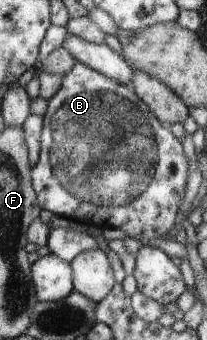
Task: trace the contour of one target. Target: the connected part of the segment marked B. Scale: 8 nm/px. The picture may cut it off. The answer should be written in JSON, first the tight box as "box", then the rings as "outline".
{"box":[31,62,190,304],"outline":[[[76,62],[62,76],[61,87],[47,101],[40,158],[31,168],[32,188],[38,206],[41,210],[49,210],[58,217],[72,219],[83,226],[121,228],[134,239],[139,239],[142,246],[135,255],[133,272],[137,290],[160,304],[176,302],[186,290],[182,272],[172,260],[168,260],[164,250],[150,246],[150,240],[166,238],[174,226],[178,204],[188,184],[190,162],[184,156],[184,145],[172,134],[169,126],[157,119],[149,105],[134,92],[132,85],[118,84],[118,81],[94,72],[94,69],[82,63]]]}

